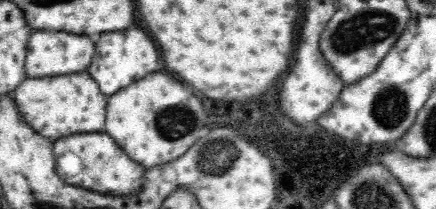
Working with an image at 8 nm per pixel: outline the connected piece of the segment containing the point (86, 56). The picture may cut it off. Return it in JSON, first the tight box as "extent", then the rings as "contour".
{"extent":[25,30,95,76],"contour":[[[35,30],[27,44],[25,70],[27,76],[57,76],[81,72],[87,68],[95,54],[95,42],[85,34],[71,34],[63,30]]]}

